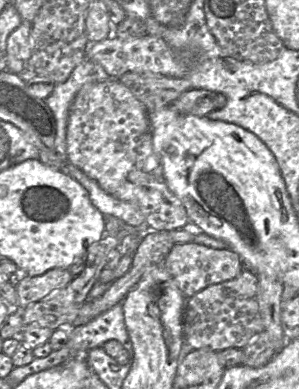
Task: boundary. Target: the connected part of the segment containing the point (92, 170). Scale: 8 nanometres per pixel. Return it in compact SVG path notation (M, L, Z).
M109 78L85 84L76 94L69 109L66 160L94 179L109 194L137 205L149 230L183 229L190 220L184 205L169 191L165 182L160 159L153 150L148 114L145 106L118 79Z

